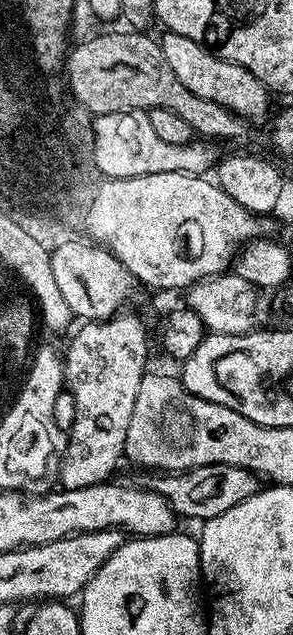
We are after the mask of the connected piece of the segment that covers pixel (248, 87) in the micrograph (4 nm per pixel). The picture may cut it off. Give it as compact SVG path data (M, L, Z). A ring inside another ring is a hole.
M170 33L164 36L164 39L161 39L163 56L165 61L169 61L169 69L177 73L177 81L181 81L185 89L193 89L197 97L217 101L217 105L234 111L245 121L266 117L273 99L272 92L268 91L261 81L257 81L257 77L253 77L249 69L241 69L241 65L233 65L229 61L217 58L213 52L202 47L197 41L189 41L189 37Z

